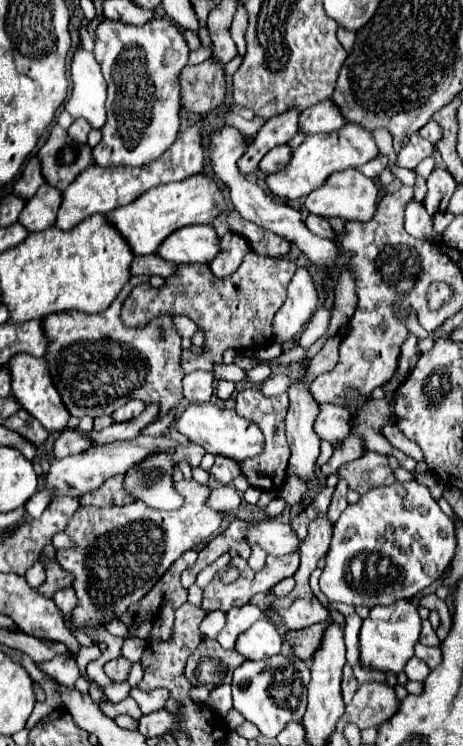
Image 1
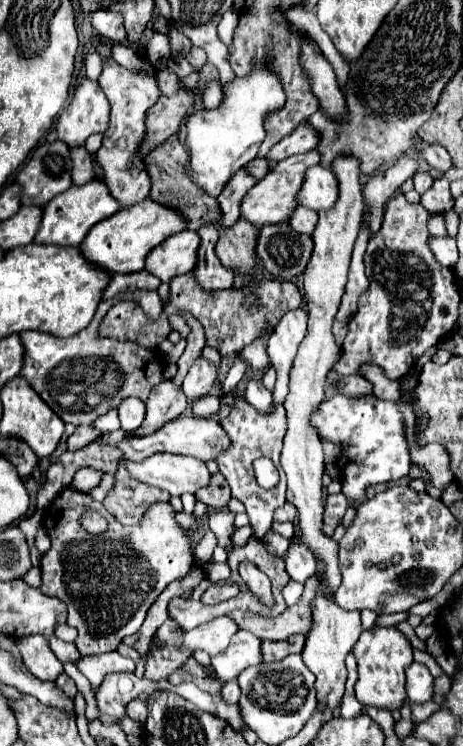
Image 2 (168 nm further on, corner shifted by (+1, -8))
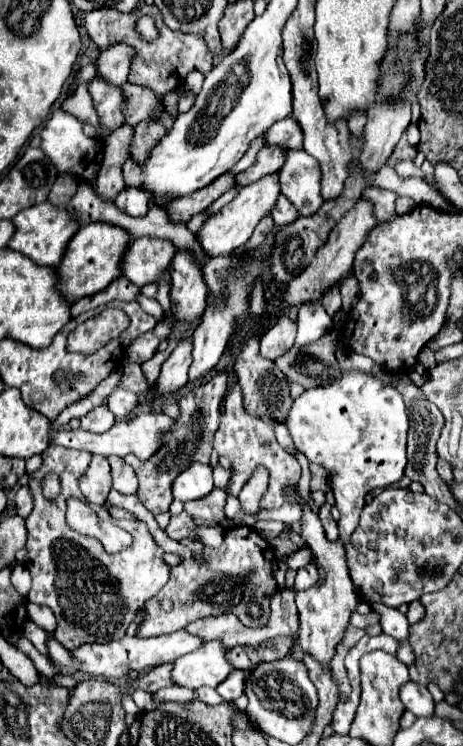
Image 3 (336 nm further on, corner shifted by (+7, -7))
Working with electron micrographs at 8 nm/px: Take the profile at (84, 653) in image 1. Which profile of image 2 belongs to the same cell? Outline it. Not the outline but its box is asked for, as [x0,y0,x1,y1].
[47,637,81,663]

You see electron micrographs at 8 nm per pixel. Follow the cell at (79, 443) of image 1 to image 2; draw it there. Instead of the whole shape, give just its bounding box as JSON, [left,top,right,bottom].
[67,425,103,451]

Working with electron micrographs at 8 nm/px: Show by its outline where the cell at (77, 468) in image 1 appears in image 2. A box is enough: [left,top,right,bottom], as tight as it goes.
[119,453,211,497]

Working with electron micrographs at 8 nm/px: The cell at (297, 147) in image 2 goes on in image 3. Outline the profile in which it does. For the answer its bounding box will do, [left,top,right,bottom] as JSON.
[237,144,287,186]

